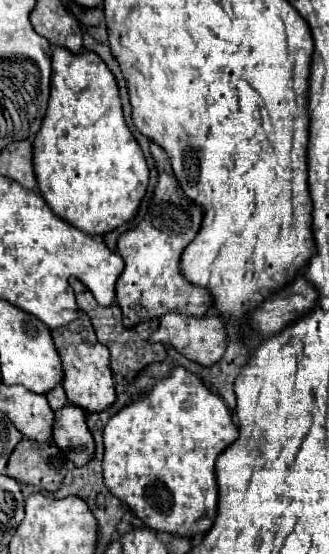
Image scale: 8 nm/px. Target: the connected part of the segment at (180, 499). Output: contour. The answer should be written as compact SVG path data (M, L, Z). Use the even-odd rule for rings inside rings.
M174 367L166 377L156 381L142 399L122 407L104 427L104 483L112 495L124 501L150 529L180 537L206 533L212 527L218 505L216 459L236 437L238 429L224 399L212 393L194 373L184 367Z

